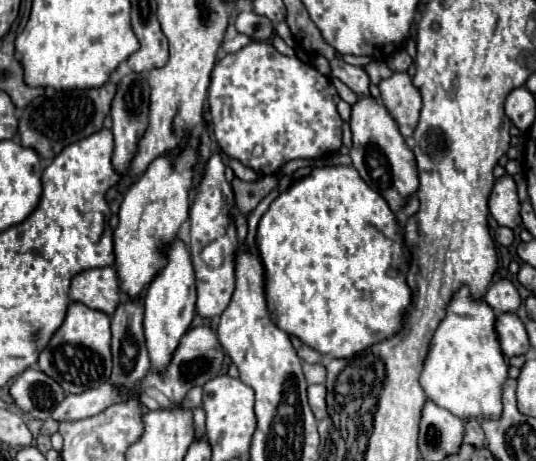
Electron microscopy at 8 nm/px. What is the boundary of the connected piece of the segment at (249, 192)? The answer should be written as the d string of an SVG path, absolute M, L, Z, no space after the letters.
M267 175L261 177L261 181L241 181L235 179L233 181L233 193L235 193L235 207L243 213L243 215L251 215L251 211L261 203L261 199L265 195L271 193L273 187L277 187L277 177L275 175Z

